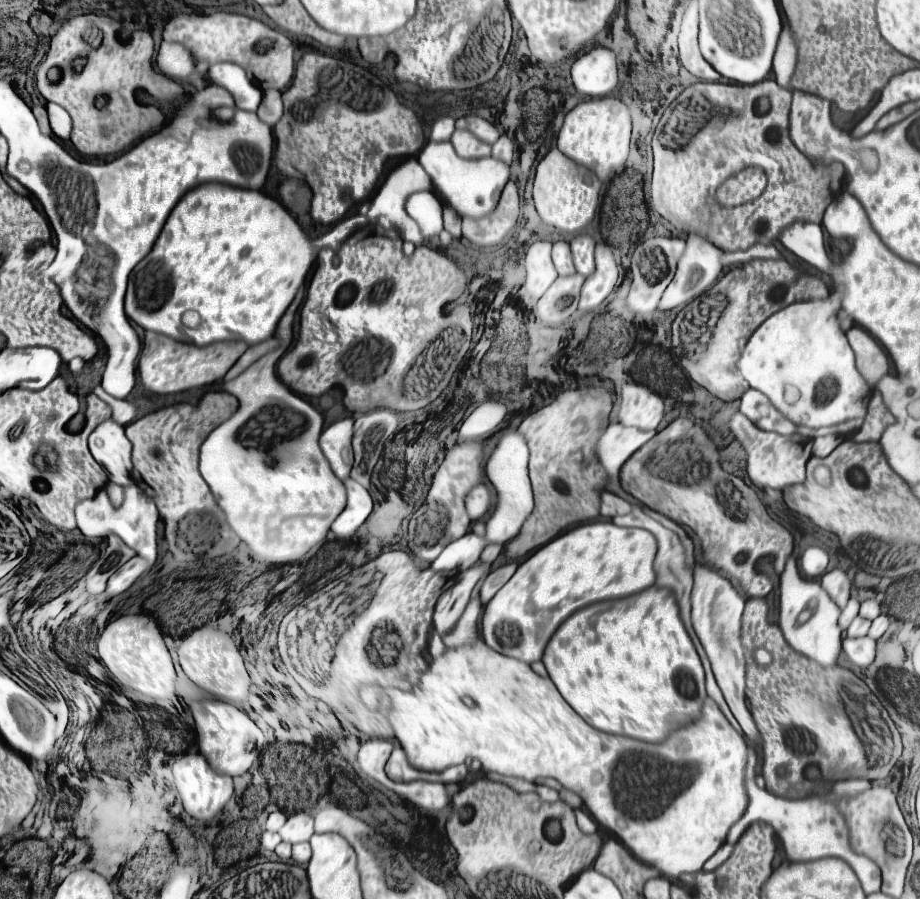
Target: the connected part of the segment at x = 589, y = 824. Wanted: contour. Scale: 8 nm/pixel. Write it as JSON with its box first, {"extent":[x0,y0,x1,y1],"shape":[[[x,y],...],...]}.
{"extent":[576,809,598,833],"shape":[[[576,809],[576,819],[578,819],[578,827],[580,827],[584,833],[594,833],[594,831],[598,829],[596,821],[594,821],[588,813],[584,813],[582,809]]]}

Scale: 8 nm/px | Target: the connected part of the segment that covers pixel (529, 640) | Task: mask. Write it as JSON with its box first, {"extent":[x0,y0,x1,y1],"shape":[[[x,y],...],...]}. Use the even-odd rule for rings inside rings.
{"extent":[482,521,656,663],"shape":[[[594,521],[578,525],[564,535],[552,539],[534,555],[530,555],[512,575],[512,579],[490,599],[486,605],[486,613],[482,619],[482,637],[502,655],[522,659],[526,663],[534,663],[542,659],[544,647],[550,641],[552,633],[566,621],[572,613],[582,607],[588,607],[598,601],[622,599],[652,587],[656,581],[656,573],[652,569],[656,557],[656,539],[646,529],[626,529],[618,527],[612,521]]]}

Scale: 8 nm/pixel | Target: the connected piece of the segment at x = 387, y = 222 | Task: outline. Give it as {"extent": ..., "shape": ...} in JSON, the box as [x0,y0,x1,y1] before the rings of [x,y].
{"extent":[366,159,432,243],"shape":[[[408,159],[404,161],[400,167],[396,167],[388,177],[386,181],[382,183],[382,187],[378,189],[376,197],[372,199],[372,205],[366,213],[368,221],[370,223],[376,223],[384,229],[394,229],[404,241],[412,241],[416,243],[416,223],[408,217],[404,205],[406,205],[406,199],[416,193],[416,191],[432,191],[432,183],[430,183],[430,177],[426,175],[426,171],[422,171],[422,167],[416,163],[416,159]]]}

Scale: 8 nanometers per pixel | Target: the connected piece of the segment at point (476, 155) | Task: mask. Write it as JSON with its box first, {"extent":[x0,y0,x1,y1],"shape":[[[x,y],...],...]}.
{"extent":[450,131,490,159],"shape":[[[454,131],[450,143],[454,145],[454,151],[458,157],[464,159],[480,159],[480,157],[488,157],[490,155],[490,145],[482,143],[480,139],[474,139],[474,135],[470,135],[470,131]]]}

